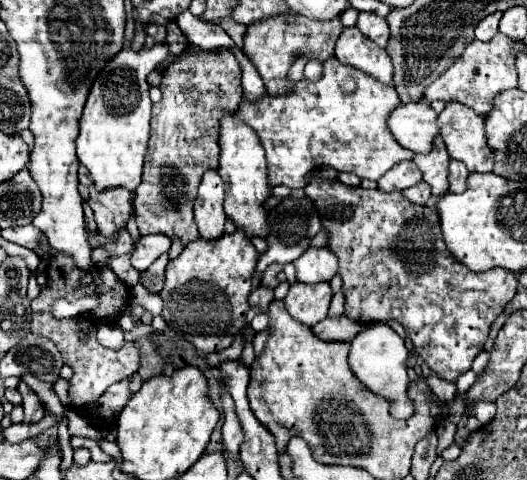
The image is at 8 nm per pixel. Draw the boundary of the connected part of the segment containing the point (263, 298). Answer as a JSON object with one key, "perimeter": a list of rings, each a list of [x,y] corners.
{"perimeter":[[[259,286],[259,288],[255,288],[255,290],[251,292],[251,296],[249,296],[251,306],[261,306],[261,308],[267,308],[271,300],[273,300],[273,288],[269,290],[267,286]]]}

